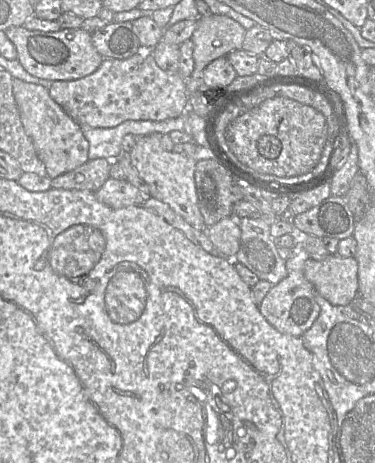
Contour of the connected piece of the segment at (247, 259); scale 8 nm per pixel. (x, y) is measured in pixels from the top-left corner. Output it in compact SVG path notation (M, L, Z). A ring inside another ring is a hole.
M237 219L241 229L240 248L234 262L255 273L260 280L279 283L287 276L286 262L279 256L270 225L262 219Z

